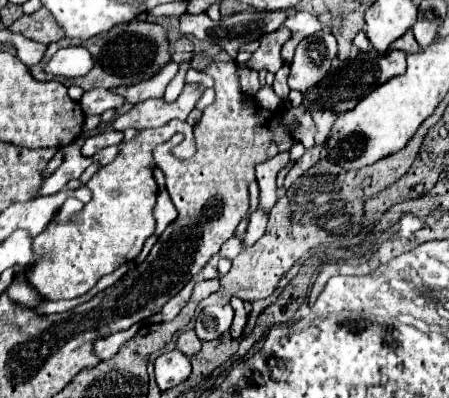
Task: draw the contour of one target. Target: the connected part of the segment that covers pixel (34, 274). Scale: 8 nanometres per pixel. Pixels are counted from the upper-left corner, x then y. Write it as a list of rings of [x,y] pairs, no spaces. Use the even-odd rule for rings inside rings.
[[[172,121],[164,127],[139,131],[134,139],[120,143],[120,155],[102,167],[86,187],[92,191],[90,203],[66,225],[54,223],[54,217],[44,233],[34,241],[36,249],[44,249],[48,255],[26,269],[28,283],[44,299],[72,299],[90,291],[104,275],[112,273],[120,265],[136,259],[144,241],[154,233],[156,221],[152,209],[158,195],[158,185],[152,177],[152,149],[172,135],[182,133],[184,141],[174,147],[176,157],[188,159],[196,153],[192,127],[186,121]]]

